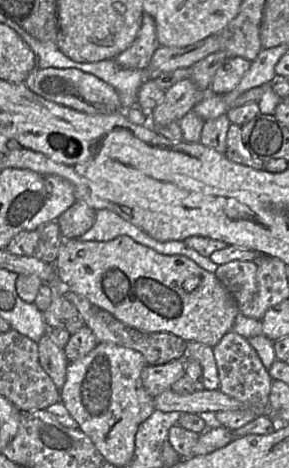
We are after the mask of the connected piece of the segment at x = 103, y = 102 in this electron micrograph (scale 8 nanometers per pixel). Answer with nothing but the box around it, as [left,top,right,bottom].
[24,68,121,115]

